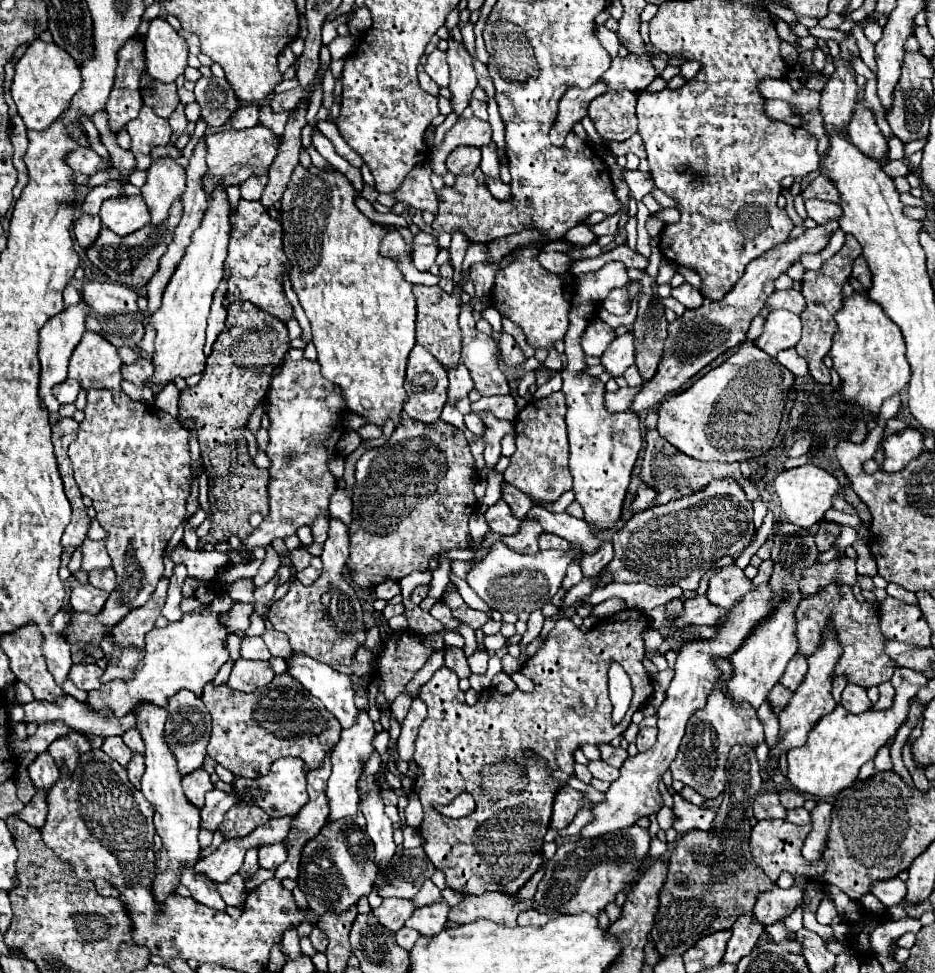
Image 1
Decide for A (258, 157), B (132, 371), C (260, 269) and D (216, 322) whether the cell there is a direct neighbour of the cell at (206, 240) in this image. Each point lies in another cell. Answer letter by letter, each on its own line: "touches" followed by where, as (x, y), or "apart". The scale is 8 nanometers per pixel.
A: touches (215, 190)
B: touches (152, 373)
C: touches (228, 240)
D: touches (208, 315)

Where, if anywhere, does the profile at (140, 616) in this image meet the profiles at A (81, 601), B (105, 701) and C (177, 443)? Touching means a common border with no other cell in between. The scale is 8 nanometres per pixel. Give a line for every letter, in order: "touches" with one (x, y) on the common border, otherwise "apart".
A: apart
B: touches (145, 636)
C: touches (139, 606)

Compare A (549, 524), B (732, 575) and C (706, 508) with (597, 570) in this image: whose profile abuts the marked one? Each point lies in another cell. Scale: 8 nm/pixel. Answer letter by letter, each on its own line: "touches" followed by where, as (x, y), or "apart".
A: touches (596, 551)
B: apart
C: touches (610, 561)

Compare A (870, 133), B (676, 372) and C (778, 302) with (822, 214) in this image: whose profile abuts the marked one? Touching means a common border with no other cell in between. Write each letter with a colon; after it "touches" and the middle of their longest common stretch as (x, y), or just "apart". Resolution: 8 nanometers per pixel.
A: apart
B: touches (827, 222)
C: apart

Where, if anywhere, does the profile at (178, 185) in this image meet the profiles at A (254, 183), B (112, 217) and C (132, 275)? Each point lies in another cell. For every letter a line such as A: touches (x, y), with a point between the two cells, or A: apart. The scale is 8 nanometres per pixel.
A: apart
B: touches (147, 207)
C: touches (167, 214)

